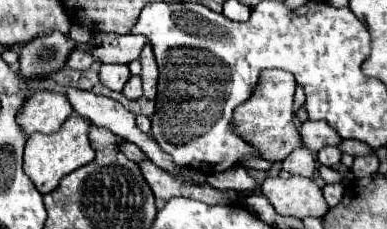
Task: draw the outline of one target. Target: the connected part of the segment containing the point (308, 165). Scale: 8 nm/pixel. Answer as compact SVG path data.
M297 148L297 150L293 150L293 152L283 160L283 168L285 168L289 174L311 178L313 172L315 172L315 156L313 156L313 152L307 150L307 148Z

